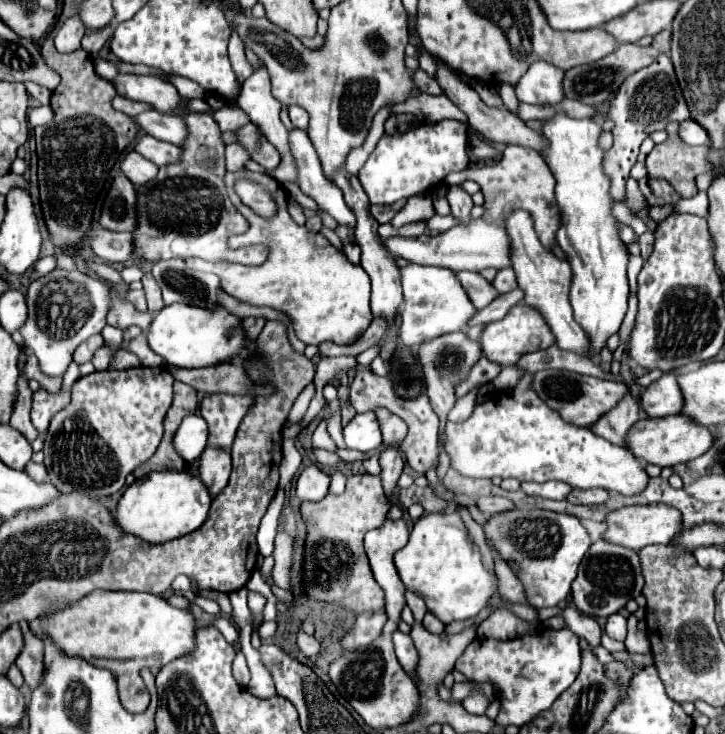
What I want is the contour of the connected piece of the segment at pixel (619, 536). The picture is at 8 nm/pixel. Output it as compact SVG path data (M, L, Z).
M653 504L653 506L625 506L619 508L615 512L611 512L607 516L607 532L605 532L605 540L613 542L613 544L621 544L625 548L631 548L635 552L639 552L641 548L649 546L649 544L669 544L673 542L681 530L681 512L667 508L667 504Z

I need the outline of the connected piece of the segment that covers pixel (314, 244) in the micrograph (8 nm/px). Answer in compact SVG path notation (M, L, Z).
M243 170L245 178L257 180L259 184L267 186L279 206L277 214L271 220L265 220L257 216L251 208L241 204L239 196L233 192L235 180L243 178L233 174L225 174L225 186L227 194L233 202L233 206L239 206L239 212L247 218L249 232L231 236L229 248L241 248L249 244L267 244L271 254L265 264L259 268L249 268L243 264L231 264L231 262L205 262L195 260L191 268L199 268L203 272L213 272L221 280L221 288L251 306L269 306L273 310L281 310L289 316L293 330L297 338L305 344L319 346L327 340L331 342L355 342L359 334L365 332L365 328L371 324L373 316L369 310L369 276L361 266L351 264L343 254L339 254L329 240L323 234L311 234L305 226L299 226L293 222L293 218L287 212L287 194L267 174L255 174Z

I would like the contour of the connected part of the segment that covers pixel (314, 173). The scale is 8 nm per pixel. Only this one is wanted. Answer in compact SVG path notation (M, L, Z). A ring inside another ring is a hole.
M291 130L289 142L291 142L291 154L297 160L299 186L303 194L313 198L319 204L321 212L331 214L341 226L347 226L351 232L355 232L353 210L345 204L343 192L325 176L307 132Z

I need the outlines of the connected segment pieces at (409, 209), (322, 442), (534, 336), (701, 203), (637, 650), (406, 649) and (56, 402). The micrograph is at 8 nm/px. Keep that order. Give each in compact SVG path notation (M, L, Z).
M421 194L415 198L409 198L407 204L403 206L403 210L391 220L393 228L401 228L405 224L413 224L413 222L427 222L429 218L435 216L435 208L431 204L431 196Z
M325 418L319 423L318 427L314 431L312 435L312 445L314 447L323 448L328 451L335 452L336 445L326 430L327 422L325 422Z
M517 304L513 306L507 316L503 320L497 320L497 322L491 322L485 326L485 330L481 332L479 336L479 344L481 344L481 350L483 350L483 356L489 358L491 362L497 362L501 366L509 366L509 364L517 364L519 358L523 354L529 354L529 352L537 352L537 350L545 350L553 344L553 334L551 330L547 328L545 320L541 318L541 314L533 308L529 308L527 304Z
M697 192L693 198L685 198L685 200L679 200L673 204L675 208L675 214L697 214L697 216L703 216L707 218L709 214L709 198L707 198L707 192Z
M629 616L629 626L627 626L627 640L625 646L631 654L649 654L649 638L637 630L637 620L633 616Z
M397 630L397 632L393 632L391 640L393 640L395 654L397 654L397 660L399 660L399 664L403 666L403 670L409 672L411 668L415 668L419 656L417 656L417 650L415 650L415 646L413 646L411 636L409 636L409 634L403 634L401 630Z
M39 390L33 394L33 408L31 408L31 422L39 430L39 434L45 434L49 430L51 418L61 412L69 404L69 394L59 392L59 394L49 394L47 390Z

